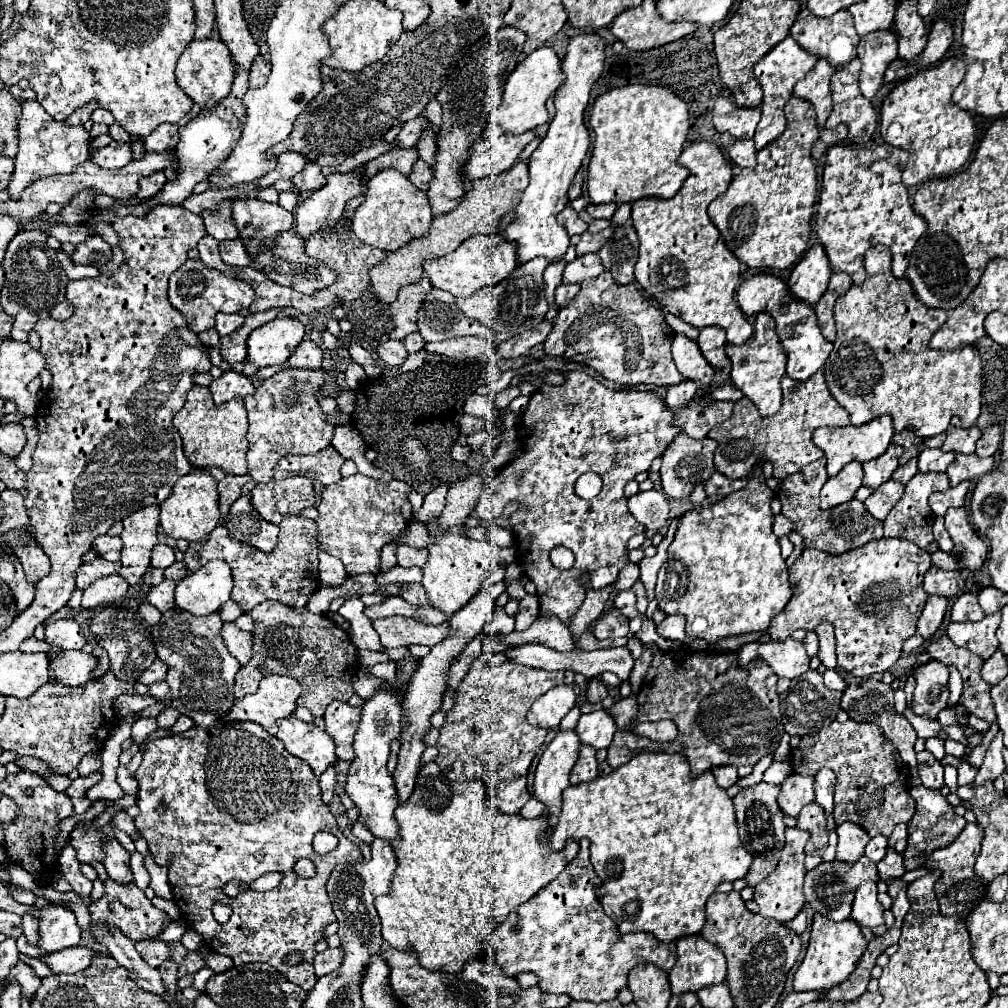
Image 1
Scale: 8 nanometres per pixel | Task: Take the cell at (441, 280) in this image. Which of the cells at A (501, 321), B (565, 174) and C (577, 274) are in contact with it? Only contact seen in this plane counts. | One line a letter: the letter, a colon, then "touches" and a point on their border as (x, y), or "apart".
A: touches (489, 286)
B: touches (516, 247)
C: apart

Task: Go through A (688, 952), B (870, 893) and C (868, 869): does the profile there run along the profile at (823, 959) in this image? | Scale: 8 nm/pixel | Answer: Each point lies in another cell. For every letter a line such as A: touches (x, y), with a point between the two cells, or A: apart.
A: apart
B: touches (855, 921)
C: touches (829, 918)

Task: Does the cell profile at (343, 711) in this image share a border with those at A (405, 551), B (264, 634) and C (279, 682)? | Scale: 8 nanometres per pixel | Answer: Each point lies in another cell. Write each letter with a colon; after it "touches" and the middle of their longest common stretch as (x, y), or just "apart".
A: apart
B: touches (331, 703)
C: apart

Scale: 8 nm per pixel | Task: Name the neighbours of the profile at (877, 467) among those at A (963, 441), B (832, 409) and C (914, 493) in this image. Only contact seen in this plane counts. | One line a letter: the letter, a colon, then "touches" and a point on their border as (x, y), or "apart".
A: apart
B: apart
C: apart

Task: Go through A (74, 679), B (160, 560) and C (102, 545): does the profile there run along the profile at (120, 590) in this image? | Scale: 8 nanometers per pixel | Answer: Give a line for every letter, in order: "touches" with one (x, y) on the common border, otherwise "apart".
A: apart
B: apart
C: apart

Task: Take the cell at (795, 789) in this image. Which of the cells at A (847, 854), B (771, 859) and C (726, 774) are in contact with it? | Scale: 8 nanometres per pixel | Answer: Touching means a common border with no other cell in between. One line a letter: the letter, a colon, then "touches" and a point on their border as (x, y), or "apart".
A: apart
B: touches (777, 801)
C: apart

